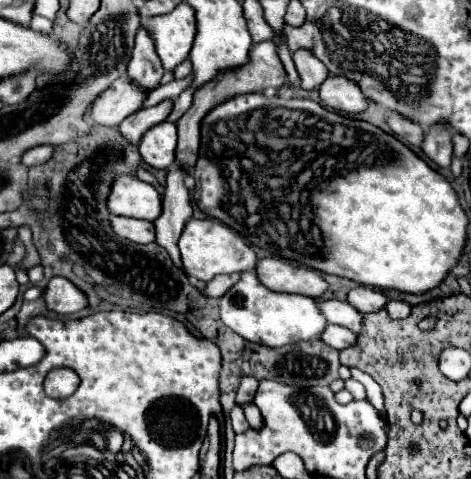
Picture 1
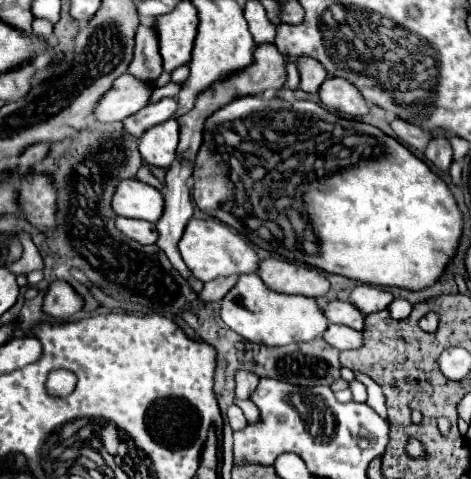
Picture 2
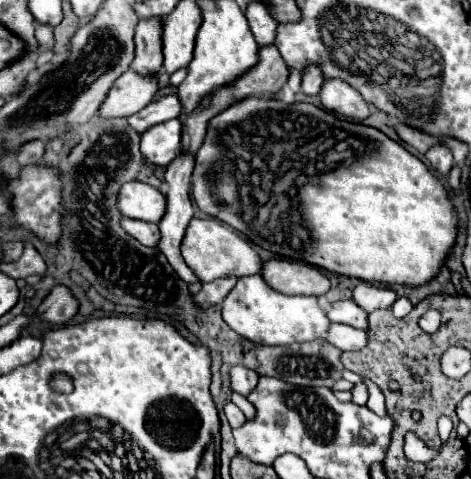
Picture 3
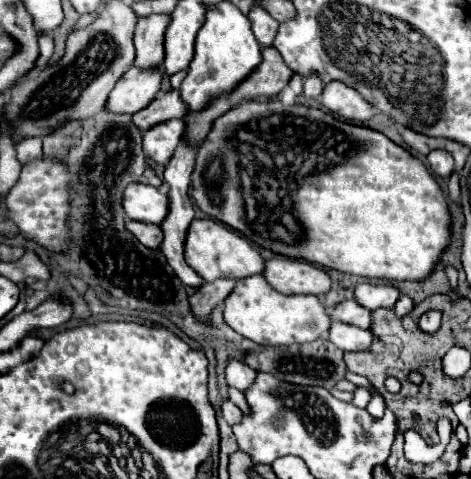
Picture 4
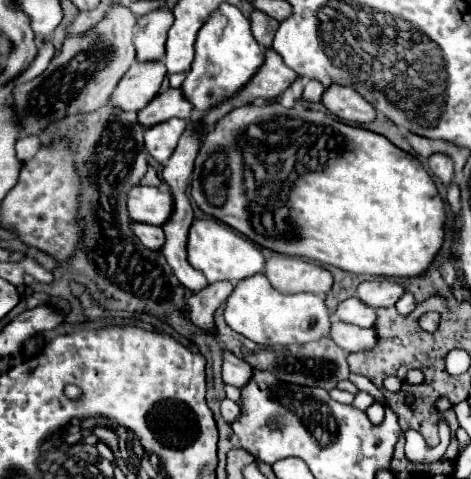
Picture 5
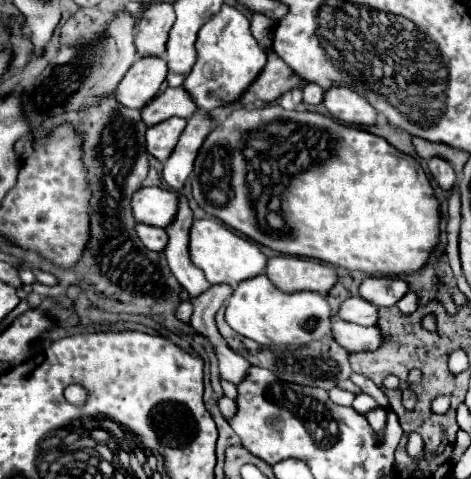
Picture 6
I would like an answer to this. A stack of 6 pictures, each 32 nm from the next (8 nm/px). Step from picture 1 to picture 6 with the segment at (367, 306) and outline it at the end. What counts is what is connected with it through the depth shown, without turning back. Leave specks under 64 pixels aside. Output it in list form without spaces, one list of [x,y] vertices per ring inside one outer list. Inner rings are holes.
[[[370,276],[360,284],[360,296],[368,302],[372,302],[374,306],[394,306],[406,292],[408,292],[408,284],[400,278],[376,278]]]

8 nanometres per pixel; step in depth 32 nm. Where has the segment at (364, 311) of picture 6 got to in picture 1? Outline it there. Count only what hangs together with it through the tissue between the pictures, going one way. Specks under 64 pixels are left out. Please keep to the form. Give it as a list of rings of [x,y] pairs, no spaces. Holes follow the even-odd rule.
[[[324,300],[318,302],[324,318],[328,320],[328,324],[338,324],[338,326],[346,326],[354,332],[360,332],[362,328],[362,314],[356,312],[356,308],[352,308],[348,302],[340,302],[340,300]]]

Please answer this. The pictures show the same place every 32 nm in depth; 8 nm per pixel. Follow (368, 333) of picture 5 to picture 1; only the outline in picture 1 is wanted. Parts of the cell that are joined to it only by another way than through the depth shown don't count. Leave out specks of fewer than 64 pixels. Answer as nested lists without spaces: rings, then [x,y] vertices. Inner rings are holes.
[[[328,326],[322,336],[320,336],[328,346],[336,348],[336,350],[344,350],[344,348],[350,348],[350,346],[356,346],[356,340],[358,340],[358,334],[344,328],[344,326]]]

